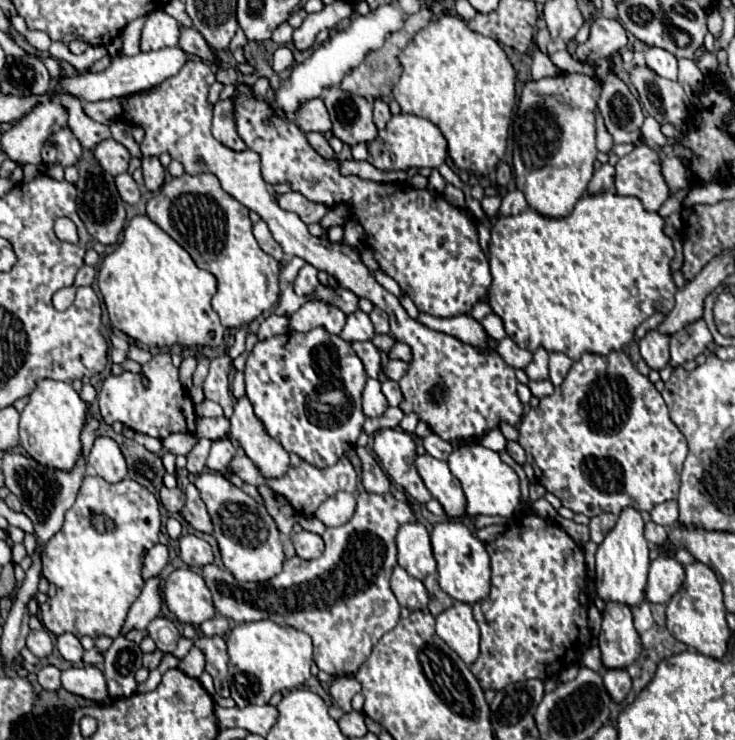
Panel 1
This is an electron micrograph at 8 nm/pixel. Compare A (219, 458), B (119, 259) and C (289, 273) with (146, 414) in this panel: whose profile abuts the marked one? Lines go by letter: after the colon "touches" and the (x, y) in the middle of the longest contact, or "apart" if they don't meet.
A: apart
B: touches (163, 348)
C: apart

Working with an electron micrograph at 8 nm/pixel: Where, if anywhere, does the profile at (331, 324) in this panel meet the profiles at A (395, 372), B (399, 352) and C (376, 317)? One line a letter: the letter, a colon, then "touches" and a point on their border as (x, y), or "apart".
A: apart
B: apart
C: apart

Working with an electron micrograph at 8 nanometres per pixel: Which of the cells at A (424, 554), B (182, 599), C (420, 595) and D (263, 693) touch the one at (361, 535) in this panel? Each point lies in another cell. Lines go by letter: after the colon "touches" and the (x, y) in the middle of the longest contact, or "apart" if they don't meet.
A: touches (395, 537)
B: touches (208, 591)
C: touches (391, 587)
D: touches (284, 624)

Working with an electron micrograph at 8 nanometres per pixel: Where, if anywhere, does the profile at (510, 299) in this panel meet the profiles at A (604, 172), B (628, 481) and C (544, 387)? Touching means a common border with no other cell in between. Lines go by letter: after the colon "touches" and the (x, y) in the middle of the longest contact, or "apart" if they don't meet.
A: touches (600, 192)
B: touches (599, 354)
C: apart

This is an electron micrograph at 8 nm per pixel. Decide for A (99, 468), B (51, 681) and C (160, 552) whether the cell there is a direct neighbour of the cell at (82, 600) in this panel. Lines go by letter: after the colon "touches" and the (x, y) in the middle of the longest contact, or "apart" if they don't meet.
A: touches (106, 480)
B: apart
C: touches (142, 561)

